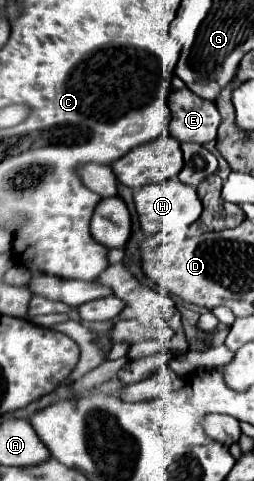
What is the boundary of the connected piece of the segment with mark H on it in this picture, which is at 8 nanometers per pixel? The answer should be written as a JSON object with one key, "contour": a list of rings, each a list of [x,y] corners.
{"contour":[[[177,177],[167,179],[157,185],[145,185],[139,191],[133,193],[135,199],[135,209],[139,213],[139,223],[145,235],[155,235],[155,233],[175,233],[175,231],[187,231],[191,223],[195,223],[201,215],[201,201],[197,197],[197,189],[187,187],[181,183]]]}

